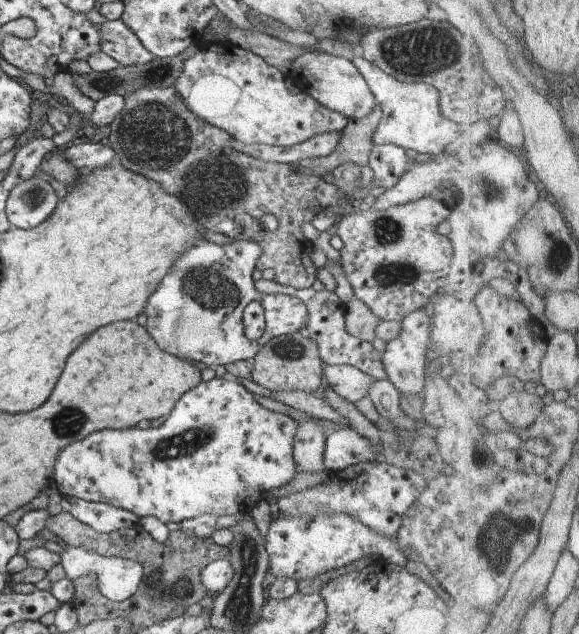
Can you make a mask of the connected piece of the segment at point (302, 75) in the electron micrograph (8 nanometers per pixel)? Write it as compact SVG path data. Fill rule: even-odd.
M306 51L291 62L293 81L300 90L306 91L312 98L347 118L364 118L375 105L375 96L360 71L351 60L324 52Z

